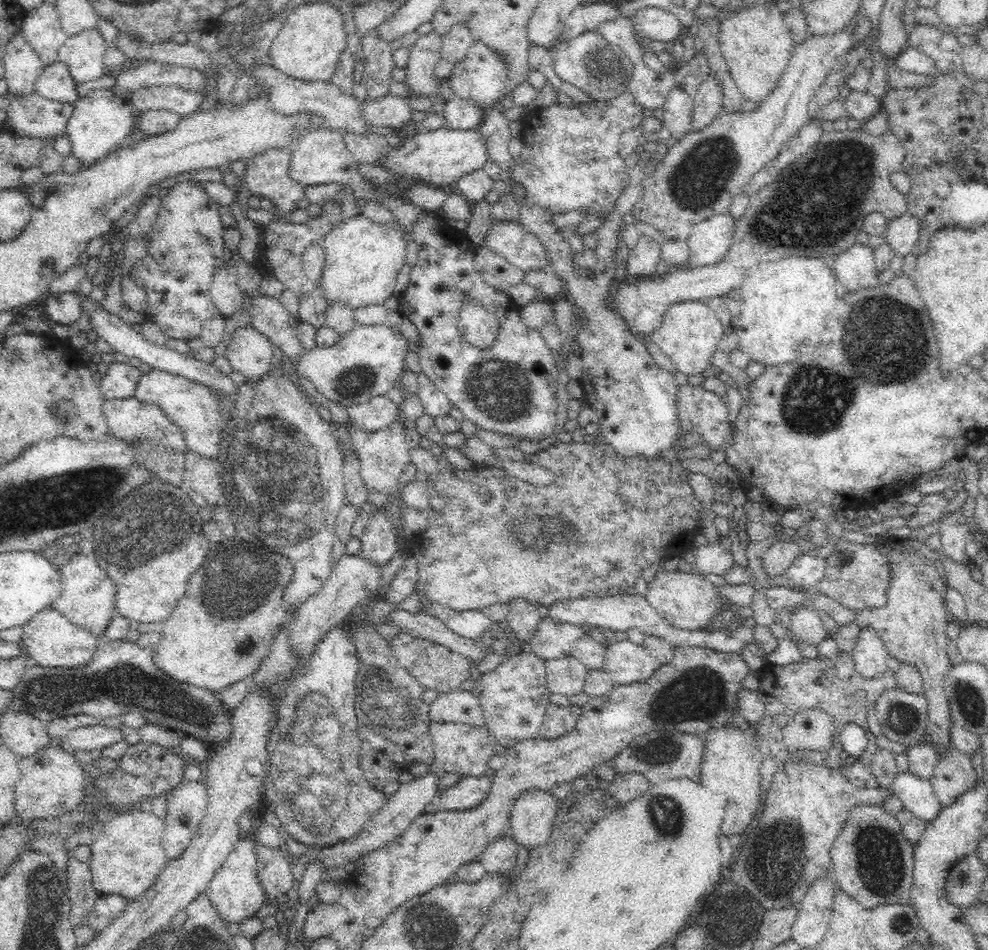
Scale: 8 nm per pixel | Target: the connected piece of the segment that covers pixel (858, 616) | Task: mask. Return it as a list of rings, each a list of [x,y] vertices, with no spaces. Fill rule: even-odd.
[[[884,539],[875,543],[882,555],[888,557],[890,580],[888,580],[887,604],[884,607],[864,608],[855,614],[855,623],[861,627],[869,626],[883,640],[890,657],[900,662],[913,664],[923,680],[923,695],[928,701],[927,734],[929,741],[939,751],[953,747],[950,740],[951,714],[943,682],[950,660],[946,655],[946,646],[950,636],[947,627],[952,623],[945,611],[944,594],[946,585],[944,575],[936,568],[937,553],[925,542],[914,539]]]

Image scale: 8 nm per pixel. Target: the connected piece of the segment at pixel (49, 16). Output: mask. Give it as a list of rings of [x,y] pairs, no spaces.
[[[47,3],[21,14],[21,32],[45,67],[59,61],[60,48],[69,38],[61,28],[55,6]]]

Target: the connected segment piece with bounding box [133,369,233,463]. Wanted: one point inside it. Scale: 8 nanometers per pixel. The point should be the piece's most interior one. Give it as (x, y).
(194, 409)

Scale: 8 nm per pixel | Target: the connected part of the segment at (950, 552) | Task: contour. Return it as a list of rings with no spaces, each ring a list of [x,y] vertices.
[[[951,512],[942,517],[938,523],[938,533],[941,534],[941,552],[944,555],[948,555],[952,560],[956,562],[965,562],[965,546],[971,537],[968,526],[956,526],[956,522],[962,522],[960,520],[962,516]]]

